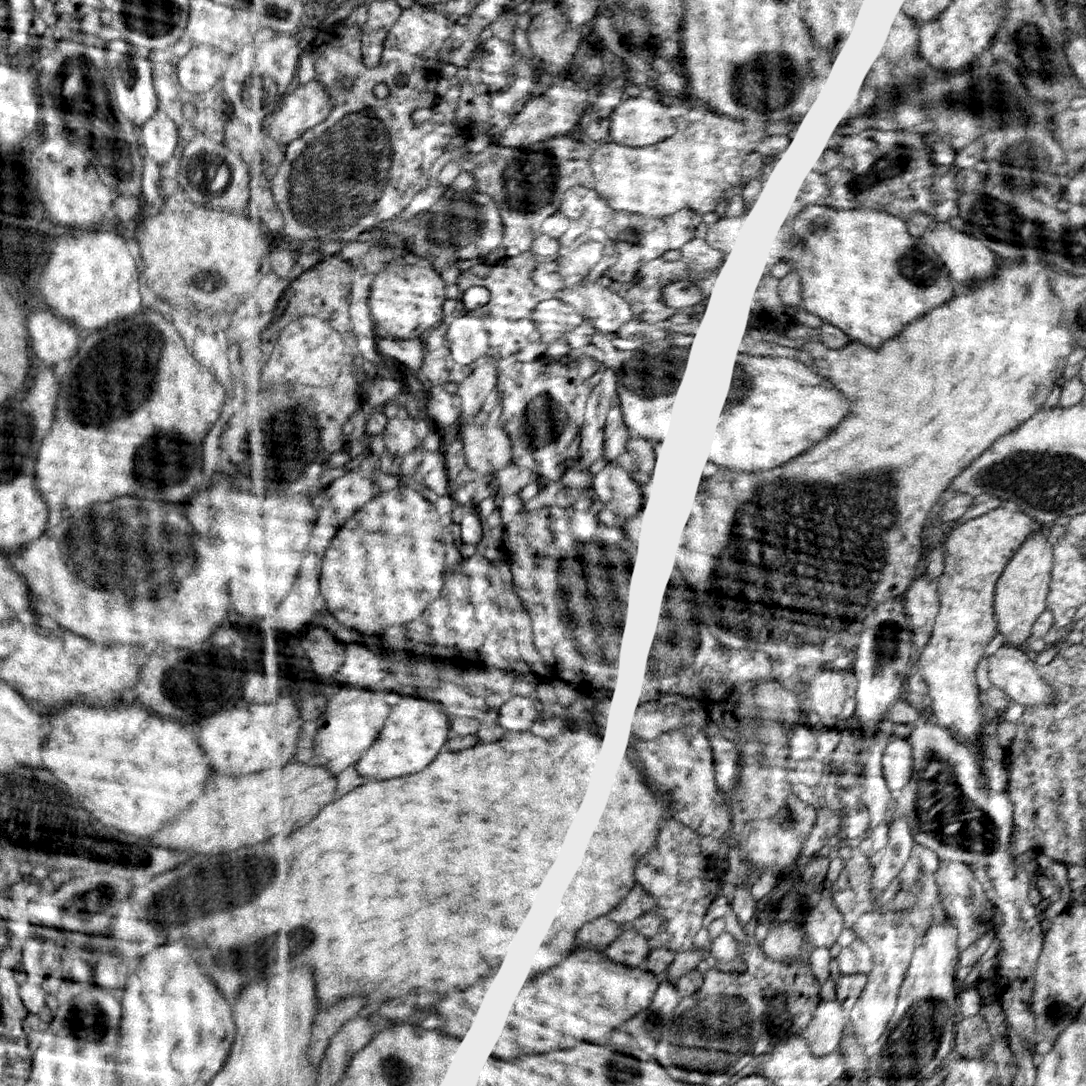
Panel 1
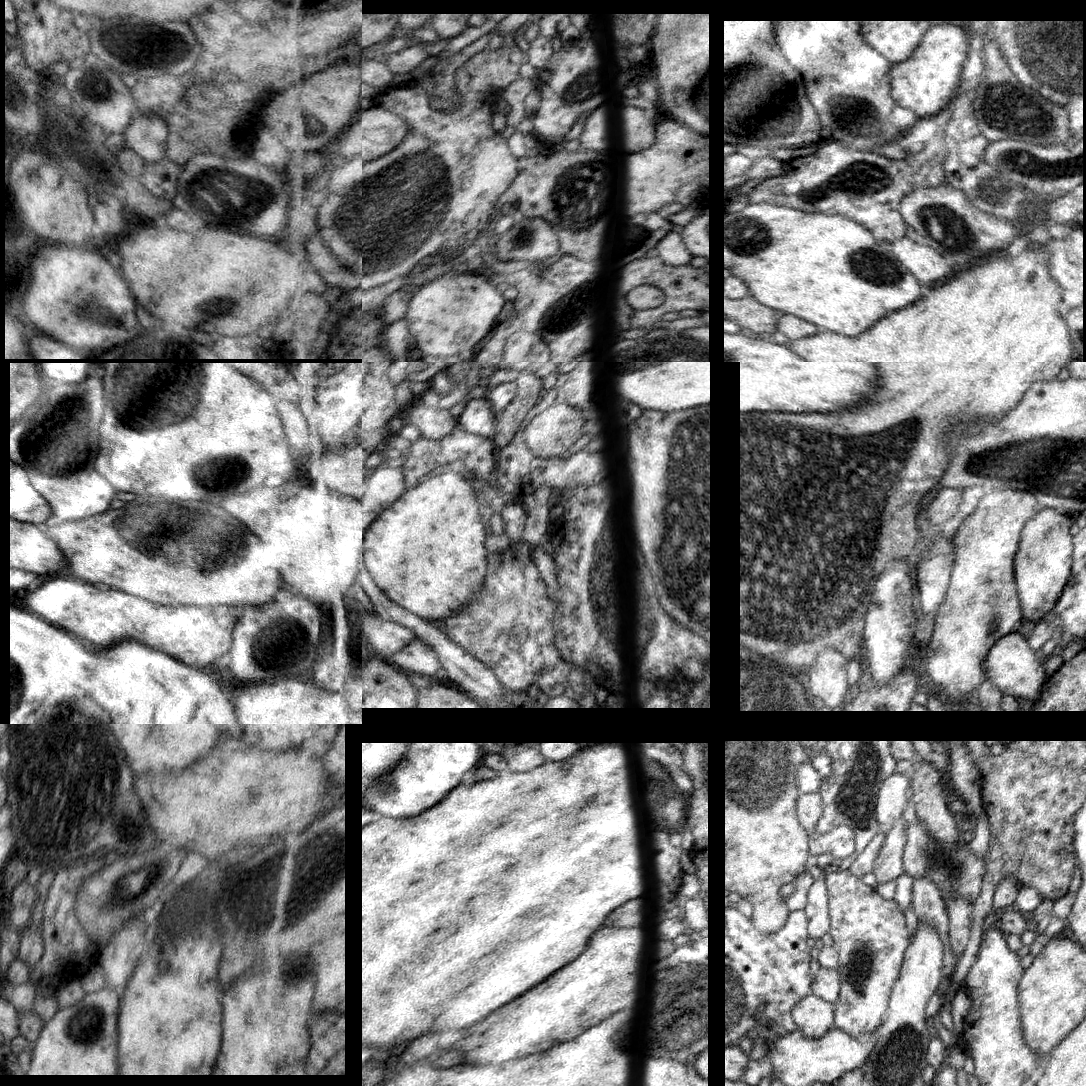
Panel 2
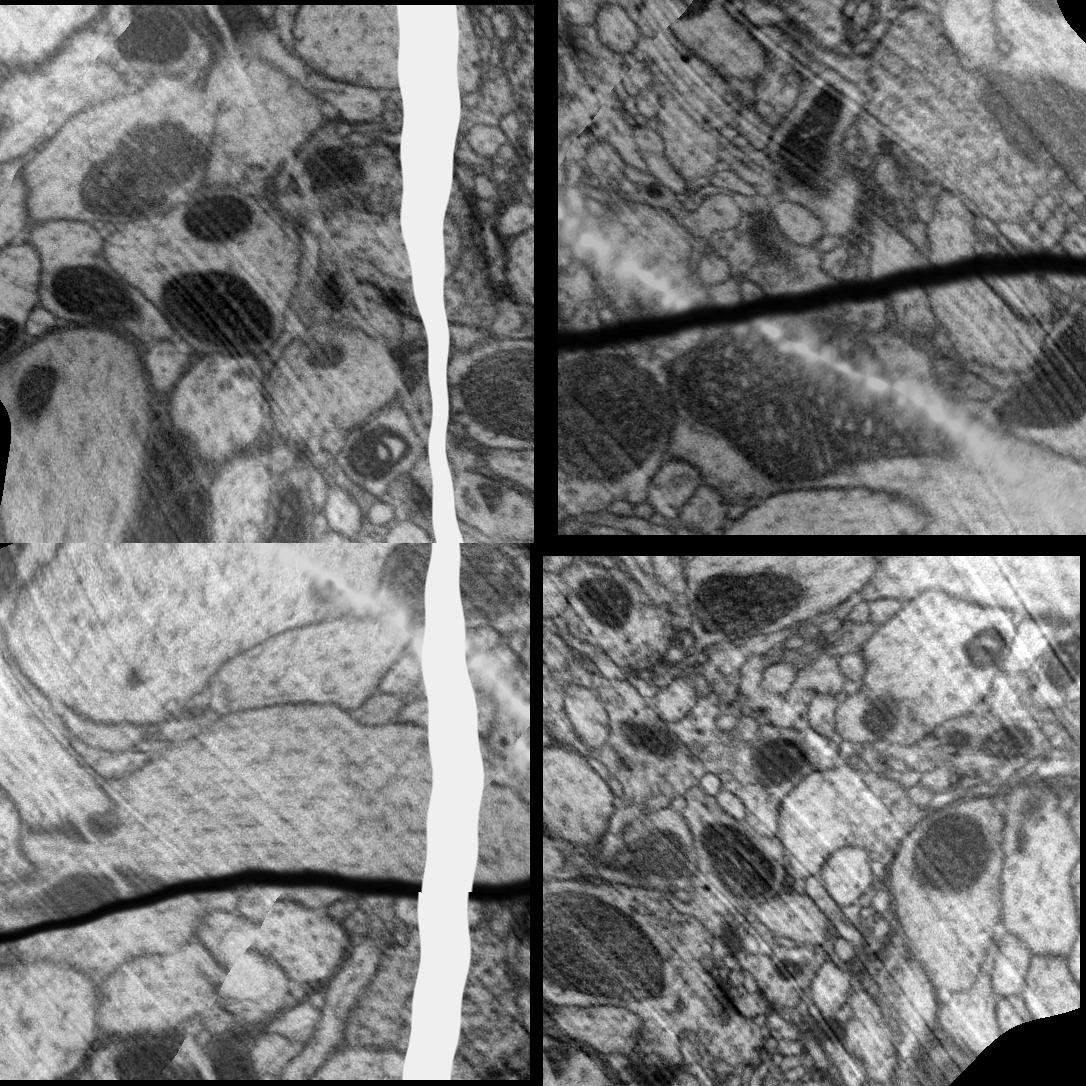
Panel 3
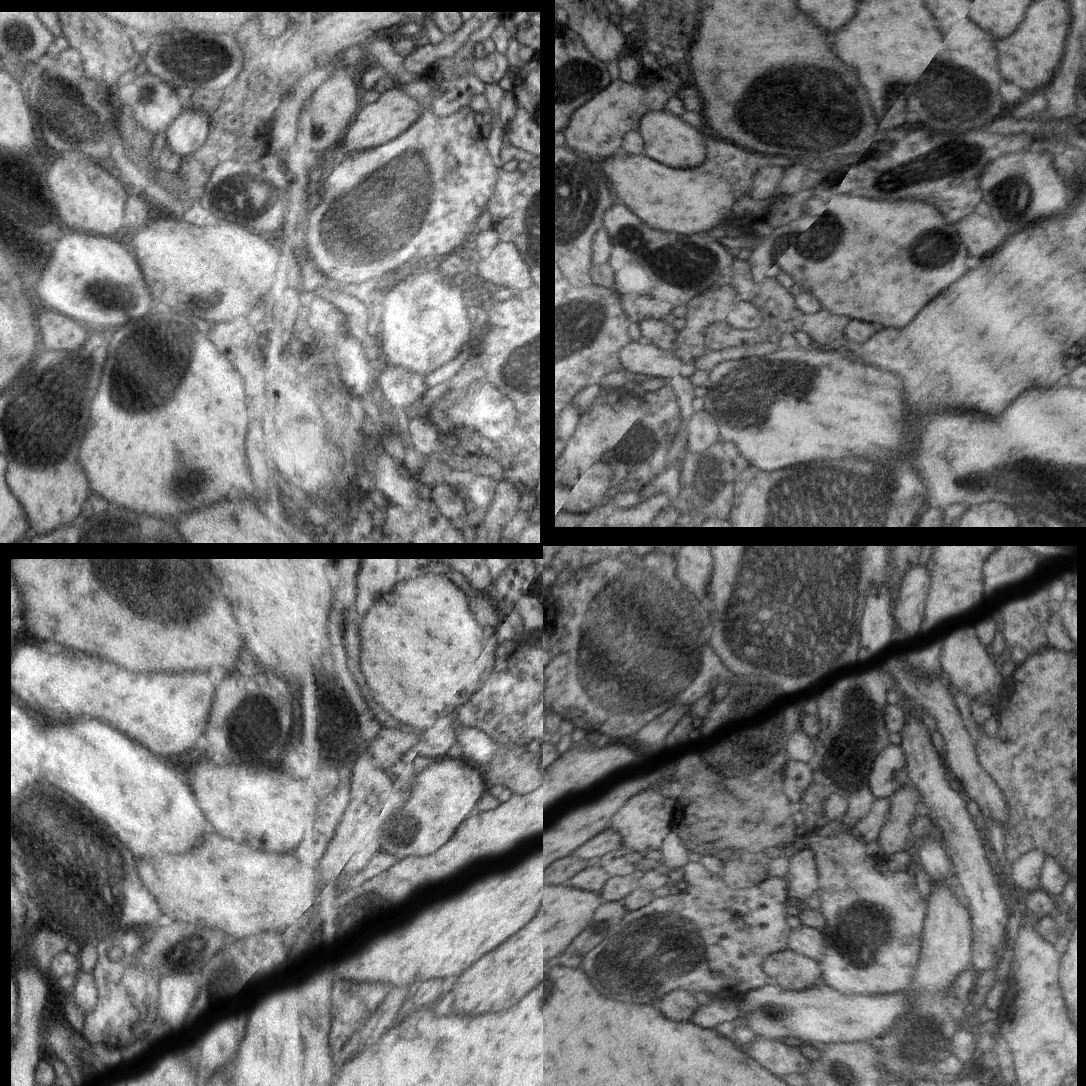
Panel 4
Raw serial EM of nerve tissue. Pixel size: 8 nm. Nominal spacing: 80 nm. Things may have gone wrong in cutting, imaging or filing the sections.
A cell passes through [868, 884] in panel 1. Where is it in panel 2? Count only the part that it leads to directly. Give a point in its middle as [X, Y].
[871, 934]

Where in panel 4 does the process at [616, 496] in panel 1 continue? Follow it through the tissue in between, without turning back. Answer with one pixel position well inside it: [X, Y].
[698, 564]

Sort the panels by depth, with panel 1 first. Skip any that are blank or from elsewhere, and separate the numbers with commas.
1, 3, 2, 4

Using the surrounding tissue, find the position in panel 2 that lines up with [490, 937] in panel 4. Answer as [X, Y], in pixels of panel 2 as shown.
[525, 974]

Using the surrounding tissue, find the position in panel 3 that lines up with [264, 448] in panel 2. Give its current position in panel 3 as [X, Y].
[270, 222]

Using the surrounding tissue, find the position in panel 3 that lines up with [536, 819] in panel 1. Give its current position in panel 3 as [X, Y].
[393, 827]

